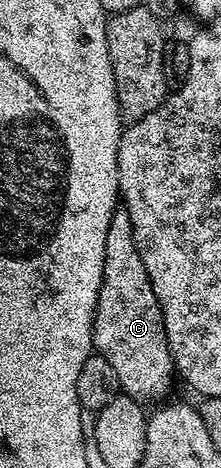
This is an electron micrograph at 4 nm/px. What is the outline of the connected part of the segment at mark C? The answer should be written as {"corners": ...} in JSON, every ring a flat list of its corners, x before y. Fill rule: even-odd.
{"corners":[[123,208,112,213,110,228,106,228,104,275,92,317,92,344,95,353,105,357,114,368,120,390,129,398,144,404,167,399,164,397,172,386,172,374,174,378,172,350,168,347,158,296,154,296,146,264,142,264,142,256,138,256,134,244,134,224,130,224,130,216]]}

